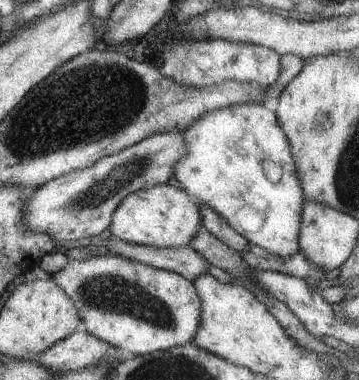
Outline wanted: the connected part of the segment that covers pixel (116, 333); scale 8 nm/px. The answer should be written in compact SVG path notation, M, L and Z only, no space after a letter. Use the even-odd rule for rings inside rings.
M105 254L85 260L71 260L64 268L52 274L52 277L53 282L57 282L57 286L65 290L65 294L76 304L77 314L85 324L85 331L115 348L121 347L137 356L165 352L173 346L193 343L193 336L201 326L202 300L193 281L173 271L147 266L119 255Z

